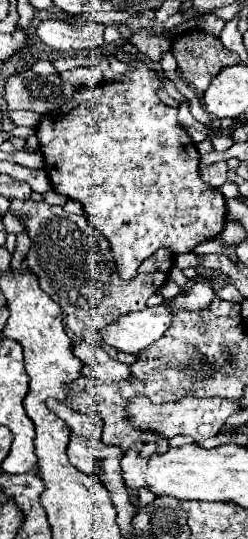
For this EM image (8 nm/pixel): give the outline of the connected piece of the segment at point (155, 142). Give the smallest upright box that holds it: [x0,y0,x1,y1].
[37,51,225,279]

